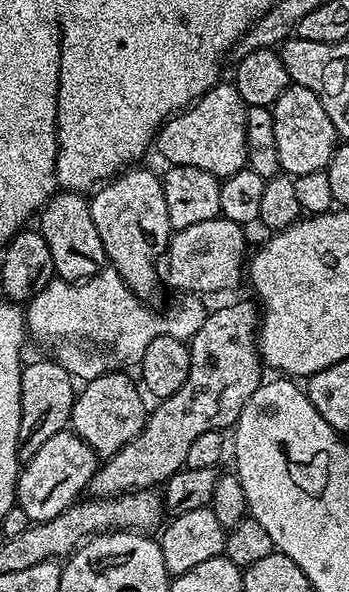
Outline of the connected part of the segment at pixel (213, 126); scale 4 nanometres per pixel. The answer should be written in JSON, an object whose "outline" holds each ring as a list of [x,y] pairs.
{"outline":[[[233,83],[212,85],[198,101],[170,117],[157,130],[155,149],[161,152],[162,159],[170,166],[202,168],[218,179],[231,177],[249,164],[246,108]]]}

